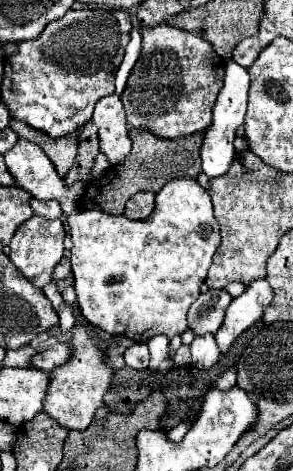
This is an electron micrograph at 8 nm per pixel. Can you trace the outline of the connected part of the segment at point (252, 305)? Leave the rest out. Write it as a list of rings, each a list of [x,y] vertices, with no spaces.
[[[255,280],[247,286],[247,290],[233,298],[231,306],[227,308],[225,322],[221,324],[219,332],[215,334],[215,342],[221,352],[227,352],[229,346],[241,336],[247,328],[261,320],[267,306],[273,302],[273,290],[269,288],[267,280]]]

